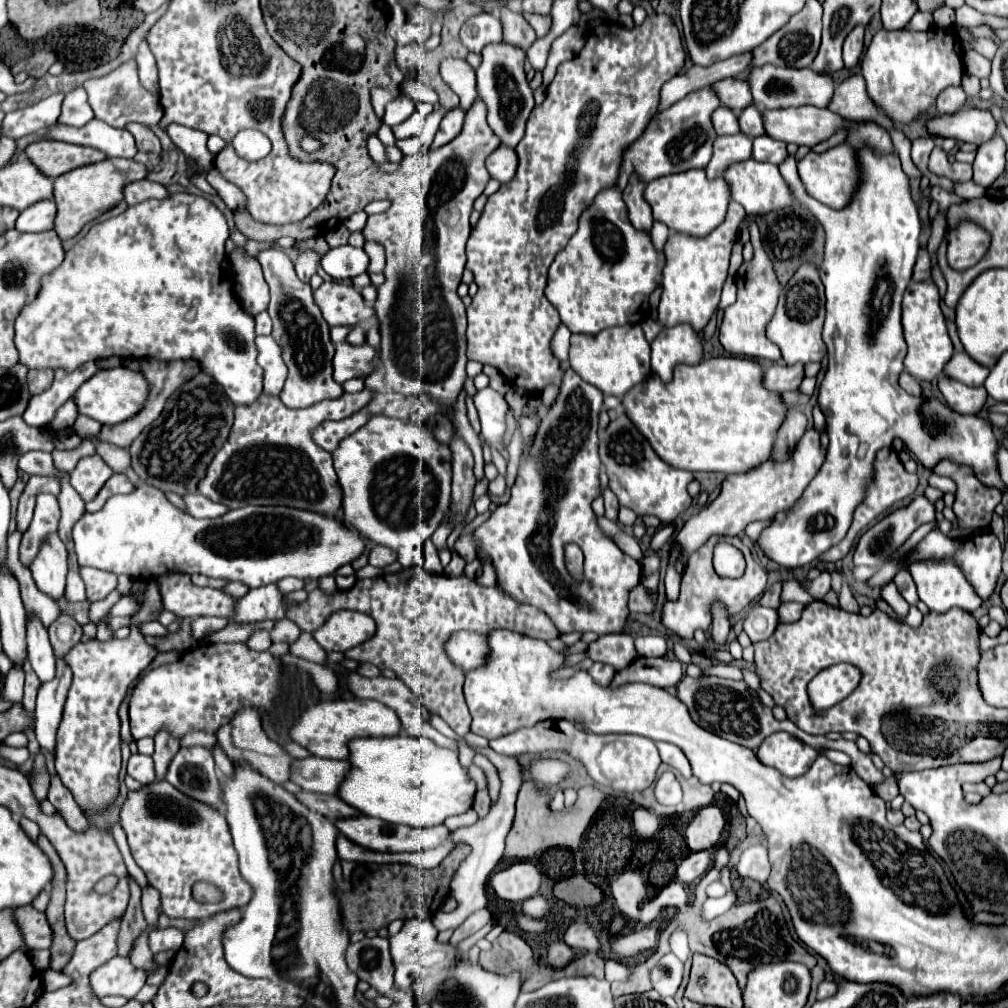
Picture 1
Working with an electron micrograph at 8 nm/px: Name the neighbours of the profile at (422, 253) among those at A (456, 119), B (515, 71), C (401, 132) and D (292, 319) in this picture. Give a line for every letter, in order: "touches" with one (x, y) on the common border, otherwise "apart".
A: touches (453, 139)
B: touches (487, 121)
C: apart
D: apart

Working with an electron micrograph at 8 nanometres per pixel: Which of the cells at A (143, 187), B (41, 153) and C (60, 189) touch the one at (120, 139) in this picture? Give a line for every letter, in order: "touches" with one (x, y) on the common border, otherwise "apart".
A: apart
B: touches (77, 144)
C: touches (121, 157)

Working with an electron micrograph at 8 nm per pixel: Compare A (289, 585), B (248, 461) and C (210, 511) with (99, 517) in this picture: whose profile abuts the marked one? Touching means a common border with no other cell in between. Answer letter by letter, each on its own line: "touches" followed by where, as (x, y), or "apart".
A: touches (290, 576)
B: touches (287, 506)
C: touches (206, 518)

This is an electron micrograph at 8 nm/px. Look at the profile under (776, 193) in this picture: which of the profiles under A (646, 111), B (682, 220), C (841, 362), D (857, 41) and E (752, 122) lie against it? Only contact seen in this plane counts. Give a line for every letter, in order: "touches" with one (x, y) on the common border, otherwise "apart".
A: apart
B: touches (729, 186)
C: touches (786, 183)
D: apart
E: apart

